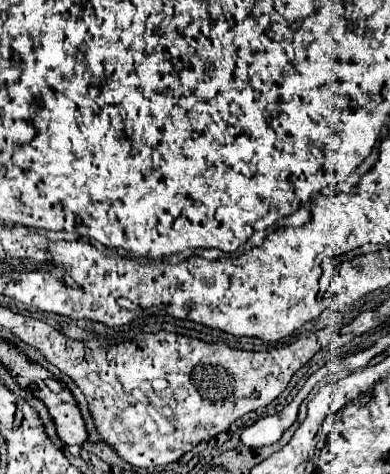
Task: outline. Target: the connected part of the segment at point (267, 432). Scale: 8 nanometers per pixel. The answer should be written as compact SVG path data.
M330 363L330 365L324 365L322 371L316 371L316 373L314 373L316 377L310 377L310 379L306 381L306 385L298 391L298 395L292 399L292 403L286 405L280 413L262 417L262 419L258 419L254 425L246 427L246 429L242 431L242 435L240 435L240 443L244 443L246 447L254 447L254 449L256 449L256 447L266 447L266 445L276 443L276 441L282 437L282 433L296 421L298 407L300 407L300 403L304 401L304 397L310 393L310 383L318 383L326 373L330 373L328 367L332 367L332 363Z

